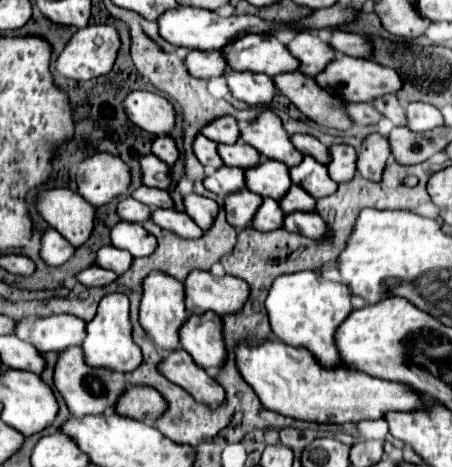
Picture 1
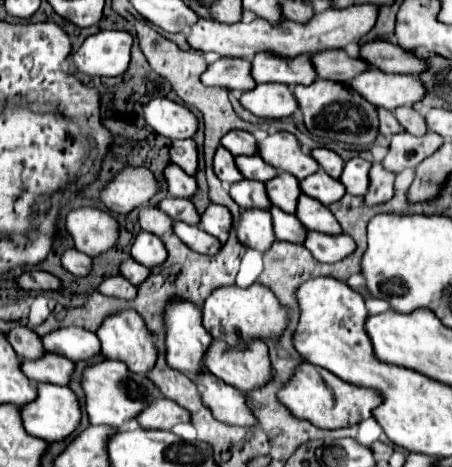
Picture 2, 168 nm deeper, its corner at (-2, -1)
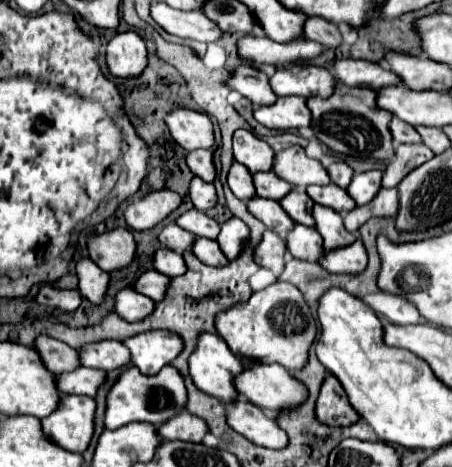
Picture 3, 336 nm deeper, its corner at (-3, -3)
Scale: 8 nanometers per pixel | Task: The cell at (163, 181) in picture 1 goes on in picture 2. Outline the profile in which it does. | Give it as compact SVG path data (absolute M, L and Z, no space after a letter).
M169 163L165 169L163 169L163 175L165 175L165 181L167 181L167 189L169 189L169 195L171 197L191 197L197 189L197 183L195 183L195 177L187 175L183 169L179 169L175 163Z

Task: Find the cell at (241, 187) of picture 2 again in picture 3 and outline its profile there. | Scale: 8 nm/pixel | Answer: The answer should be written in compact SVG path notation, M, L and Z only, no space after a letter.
M254 197L246 205L248 205L248 211L252 211L252 215L256 219L260 219L270 231L278 231L278 235L282 239L284 239L284 235L288 235L288 227L292 227L294 221L288 219L288 213L284 213L280 203L272 201L272 199Z

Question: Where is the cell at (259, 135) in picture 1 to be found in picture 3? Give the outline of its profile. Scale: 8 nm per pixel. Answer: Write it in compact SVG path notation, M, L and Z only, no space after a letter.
M292 145L284 149L274 159L274 173L292 183L294 187L308 187L308 185L328 185L330 175L322 167L318 159L310 159L300 145Z

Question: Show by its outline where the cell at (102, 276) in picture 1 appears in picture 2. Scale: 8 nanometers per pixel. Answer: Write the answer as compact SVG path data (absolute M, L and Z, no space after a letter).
M113 275L113 277L103 279L97 291L103 295L113 295L113 297L123 297L123 299L135 297L135 285L131 285L123 275Z

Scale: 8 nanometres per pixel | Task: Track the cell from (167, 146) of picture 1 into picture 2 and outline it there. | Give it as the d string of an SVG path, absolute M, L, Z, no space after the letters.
M177 139L171 143L169 149L171 161L175 165L179 165L187 175L195 175L197 169L197 145L193 143L193 139Z

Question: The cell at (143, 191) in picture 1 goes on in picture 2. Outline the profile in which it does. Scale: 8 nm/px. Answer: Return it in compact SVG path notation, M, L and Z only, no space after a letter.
M167 197L167 199L159 201L157 207L161 211L165 211L175 221L183 221L183 223L189 223L189 225L199 225L199 213L195 211L195 207L189 199Z

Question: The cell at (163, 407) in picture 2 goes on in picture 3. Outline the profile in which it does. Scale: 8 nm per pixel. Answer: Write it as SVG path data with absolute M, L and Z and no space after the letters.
M184 413L184 415L176 415L170 421L166 421L158 433L164 439L180 439L180 441L190 441L190 443L202 443L202 439L208 435L208 425L204 423L204 419L192 415L192 413Z

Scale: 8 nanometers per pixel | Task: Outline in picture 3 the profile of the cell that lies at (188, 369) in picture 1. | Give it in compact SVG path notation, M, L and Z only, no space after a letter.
M236 399L234 405L226 405L226 417L236 433L260 447L284 449L288 445L288 435L276 419L246 399Z

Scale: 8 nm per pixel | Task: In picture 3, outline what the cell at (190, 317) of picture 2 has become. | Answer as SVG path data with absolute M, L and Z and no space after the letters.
M202 333L198 347L190 357L190 375L196 387L220 403L232 403L238 399L234 377L244 371L238 357L228 351L228 345L212 333Z

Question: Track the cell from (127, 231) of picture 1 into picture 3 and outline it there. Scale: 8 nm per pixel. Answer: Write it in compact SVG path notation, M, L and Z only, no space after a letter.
M158 249L154 255L154 269L168 275L168 277L176 277L176 275L184 275L186 271L186 263L182 259L182 255L178 255L172 249Z

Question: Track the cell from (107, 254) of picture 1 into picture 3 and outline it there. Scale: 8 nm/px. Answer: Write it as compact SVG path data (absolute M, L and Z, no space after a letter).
M146 271L138 281L136 281L136 291L150 297L152 301L160 301L164 299L164 291L168 289L168 283L170 283L170 277L158 273L158 271Z

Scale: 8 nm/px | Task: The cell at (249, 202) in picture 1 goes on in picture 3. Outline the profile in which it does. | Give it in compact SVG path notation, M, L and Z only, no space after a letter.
M266 231L262 237L262 243L256 247L254 251L254 261L272 271L276 277L280 277L280 271L284 271L284 255L286 255L286 247L284 247L284 239L278 237L272 231Z

